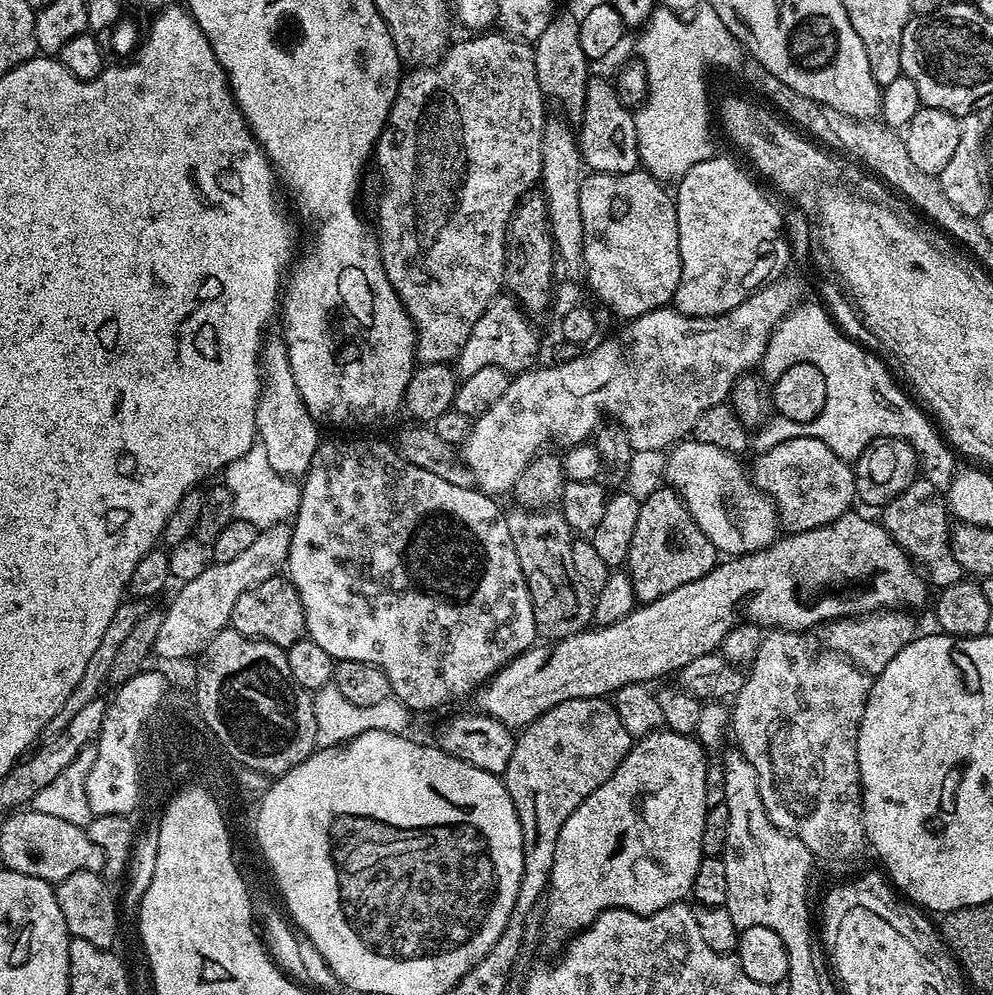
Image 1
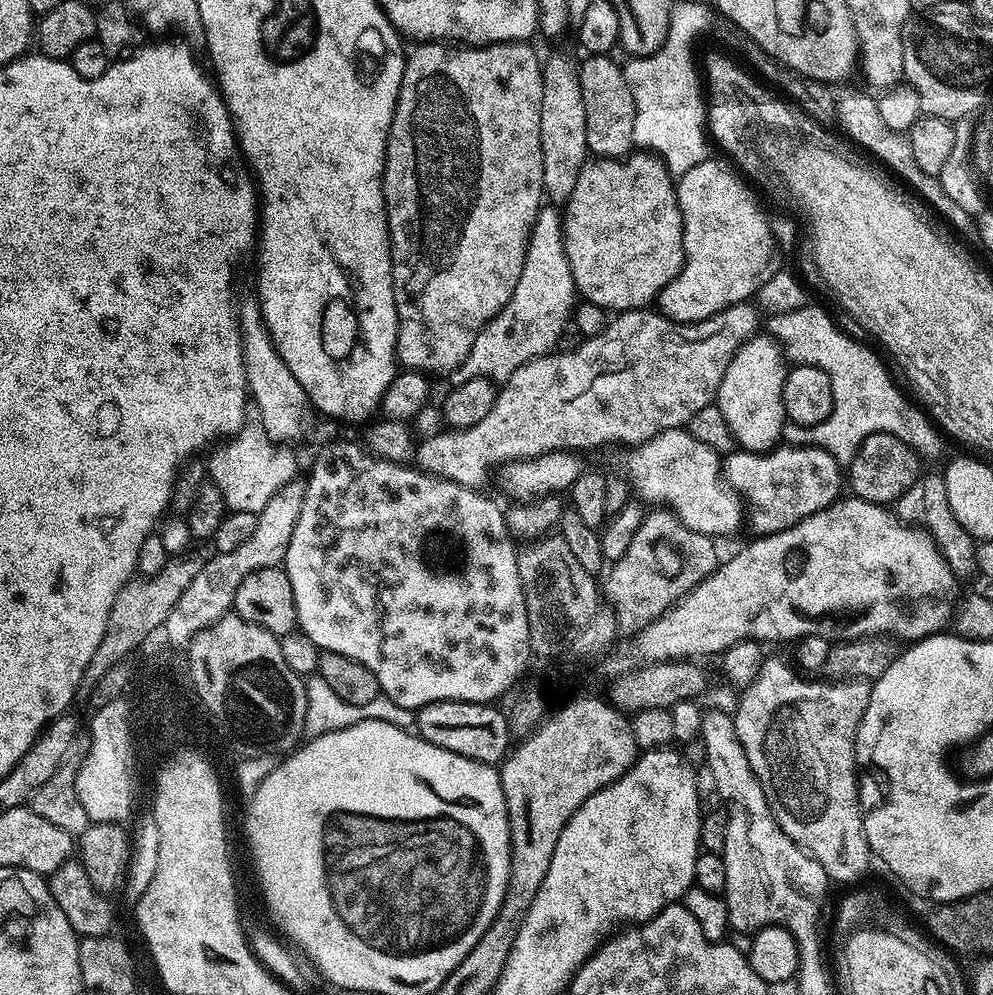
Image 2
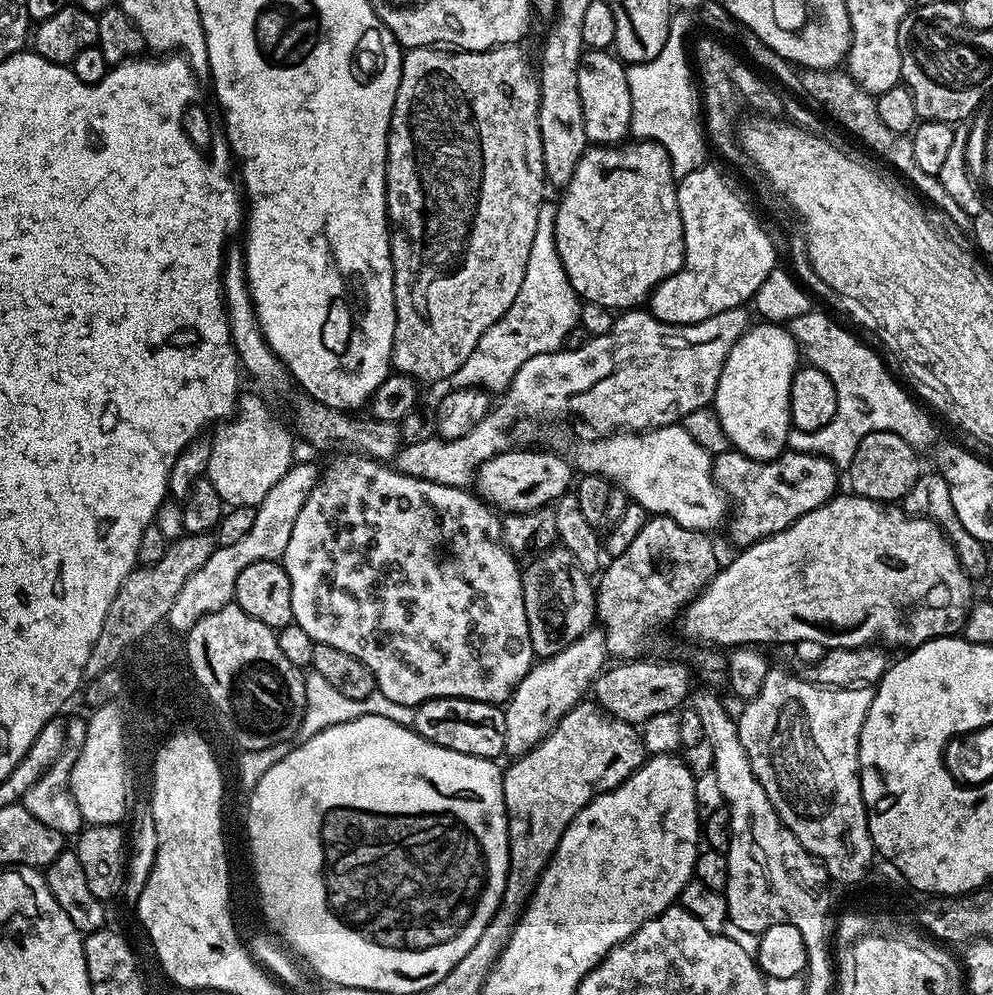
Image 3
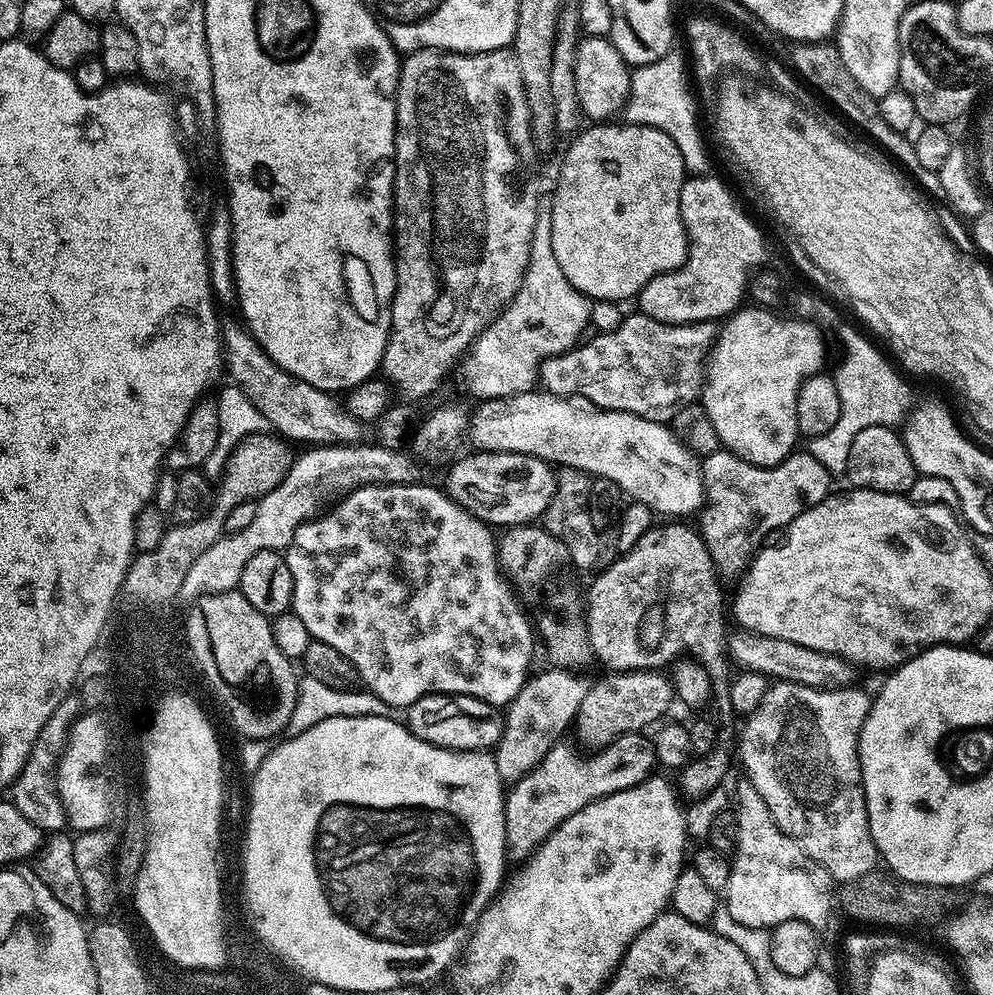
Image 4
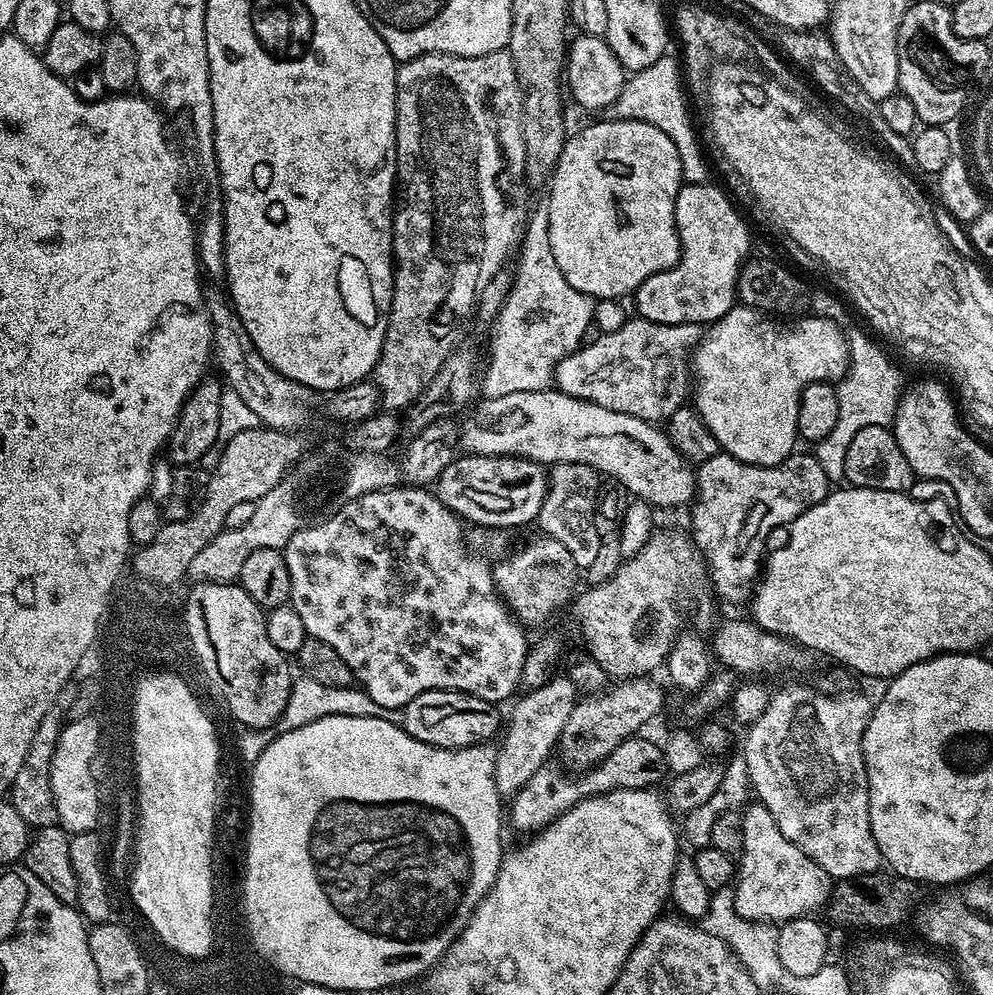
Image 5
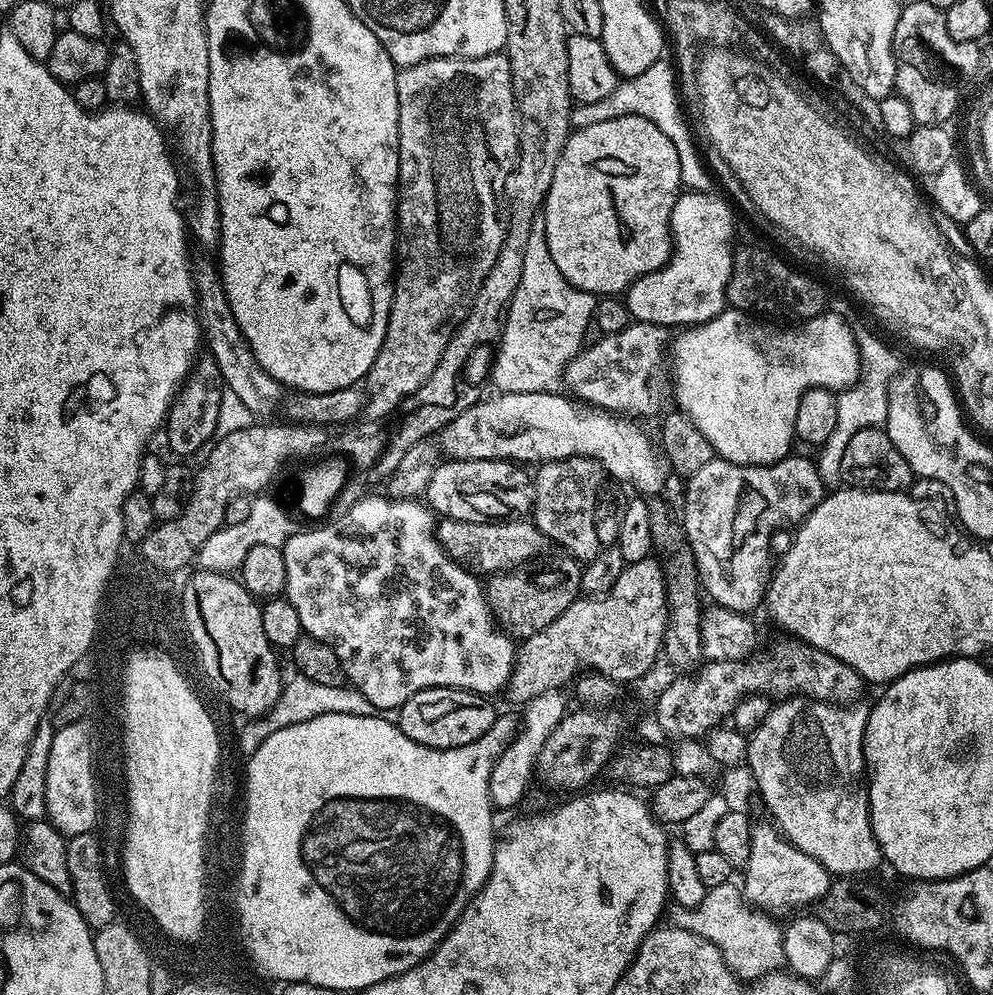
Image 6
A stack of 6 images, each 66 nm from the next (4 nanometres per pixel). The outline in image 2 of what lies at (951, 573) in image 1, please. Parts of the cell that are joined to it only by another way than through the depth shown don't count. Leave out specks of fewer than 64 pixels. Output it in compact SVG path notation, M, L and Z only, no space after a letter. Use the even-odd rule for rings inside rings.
M921 474L912 483L910 490L906 490L906 494L897 498L894 511L903 523L915 526L931 536L932 541L939 549L940 556L947 564L947 568L952 571L953 577L960 578L960 576L973 575L976 572L973 537L968 535L968 531L960 525L958 518L954 518L954 514L950 510L943 475L928 476L928 474Z

